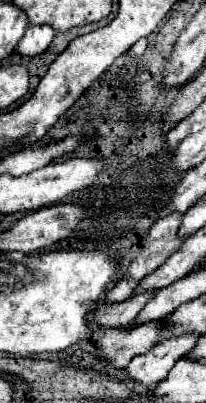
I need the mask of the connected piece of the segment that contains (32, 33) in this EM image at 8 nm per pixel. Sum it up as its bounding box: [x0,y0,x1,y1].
[18,26,54,56]

